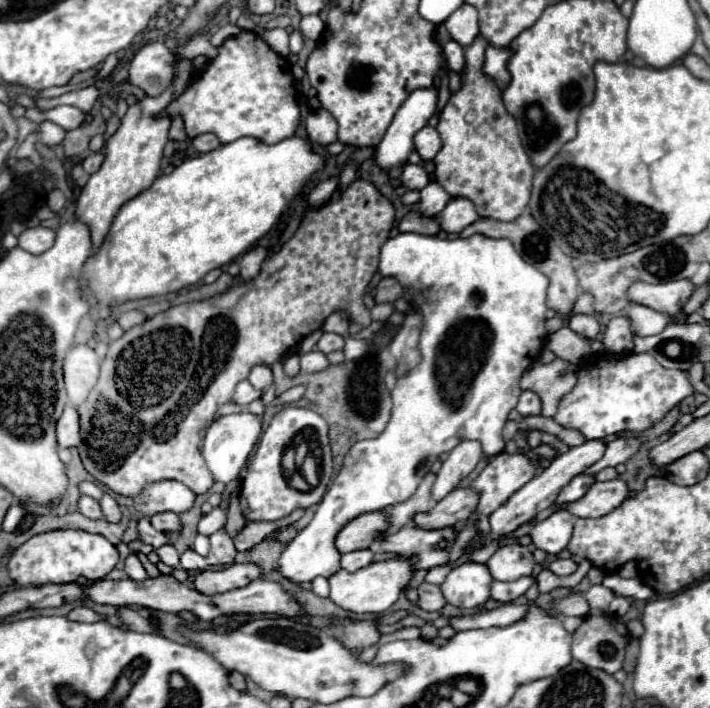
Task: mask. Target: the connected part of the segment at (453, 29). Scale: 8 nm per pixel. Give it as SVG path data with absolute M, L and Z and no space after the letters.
M462 4L456 12L452 12L448 16L448 20L444 22L444 26L446 26L450 38L454 42L458 42L462 48L468 48L468 44L472 44L472 40L476 40L476 36L480 34L478 12L470 4Z

